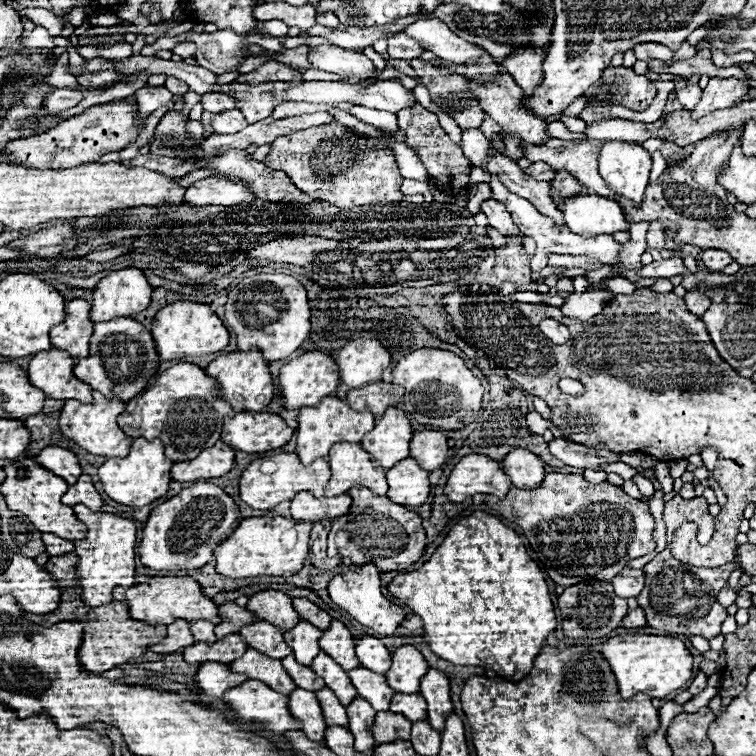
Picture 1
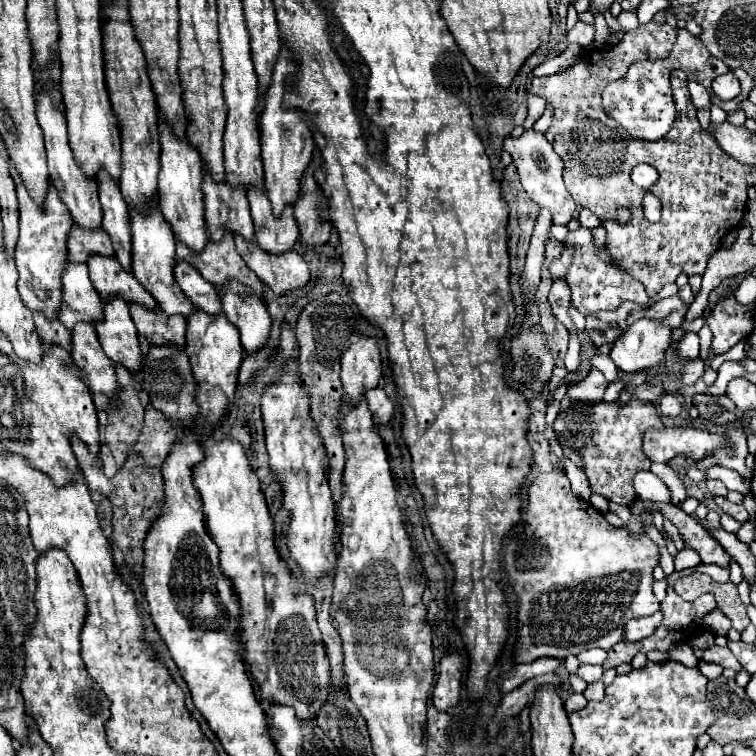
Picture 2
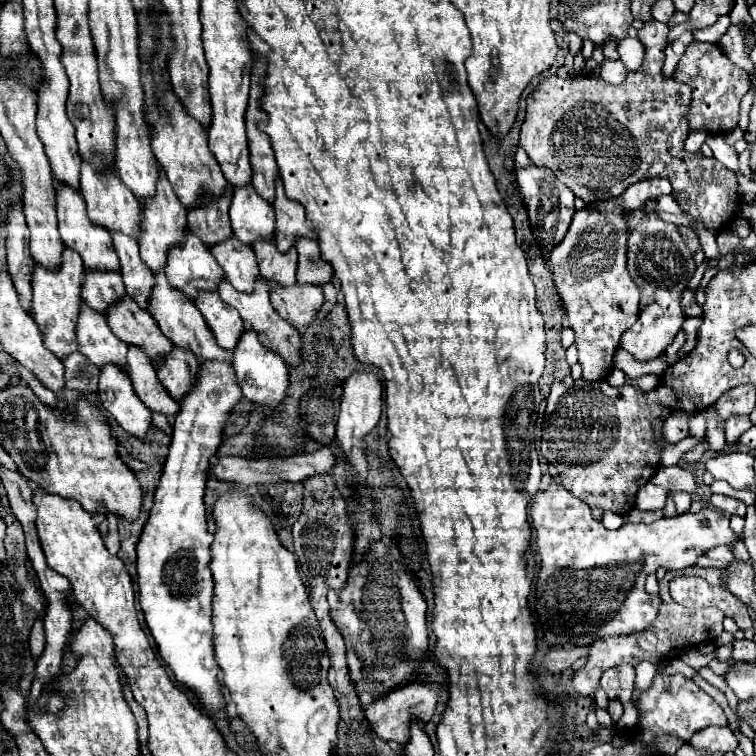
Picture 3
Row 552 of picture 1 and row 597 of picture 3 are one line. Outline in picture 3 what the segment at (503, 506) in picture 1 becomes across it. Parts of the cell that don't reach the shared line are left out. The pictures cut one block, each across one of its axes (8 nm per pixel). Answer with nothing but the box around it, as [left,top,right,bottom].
[530,482,740,646]

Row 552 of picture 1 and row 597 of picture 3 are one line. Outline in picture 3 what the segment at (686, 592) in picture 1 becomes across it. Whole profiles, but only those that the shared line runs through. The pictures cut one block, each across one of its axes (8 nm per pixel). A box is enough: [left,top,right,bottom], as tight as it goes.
[572,570,724,696]

